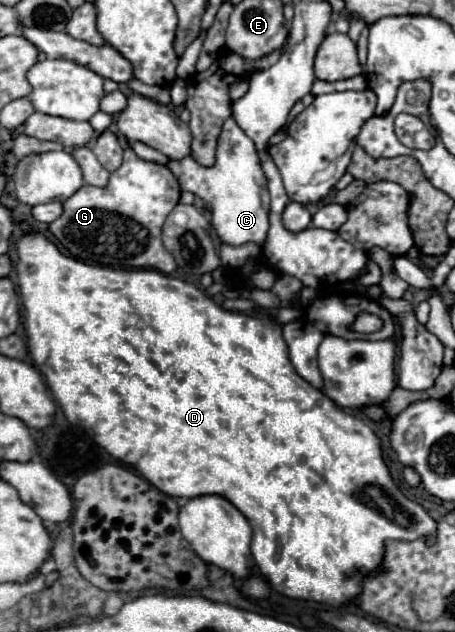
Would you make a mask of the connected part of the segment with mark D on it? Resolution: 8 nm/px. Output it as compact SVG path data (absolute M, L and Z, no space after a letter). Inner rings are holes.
M42 232L22 234L16 242L18 262L18 288L24 306L24 328L28 336L28 352L46 378L56 402L62 406L70 424L80 426L96 444L100 444L118 462L134 466L150 484L164 490L174 498L194 498L200 494L220 494L228 498L252 526L251 552L268 578L268 582L284 596L298 600L314 600L326 604L350 602L362 586L362 578L376 572L384 554L384 540L432 540L436 534L436 522L426 510L404 498L404 494L392 482L392 476L382 460L380 440L360 418L344 412L324 392L310 386L304 378L296 376L288 358L288 346L282 340L282 326L270 320L258 320L244 313L224 310L212 298L208 298L198 286L180 278L166 276L158 270L116 270L108 266L94 266L82 260L64 256L56 244ZM356 574L356 580L348 580Z

